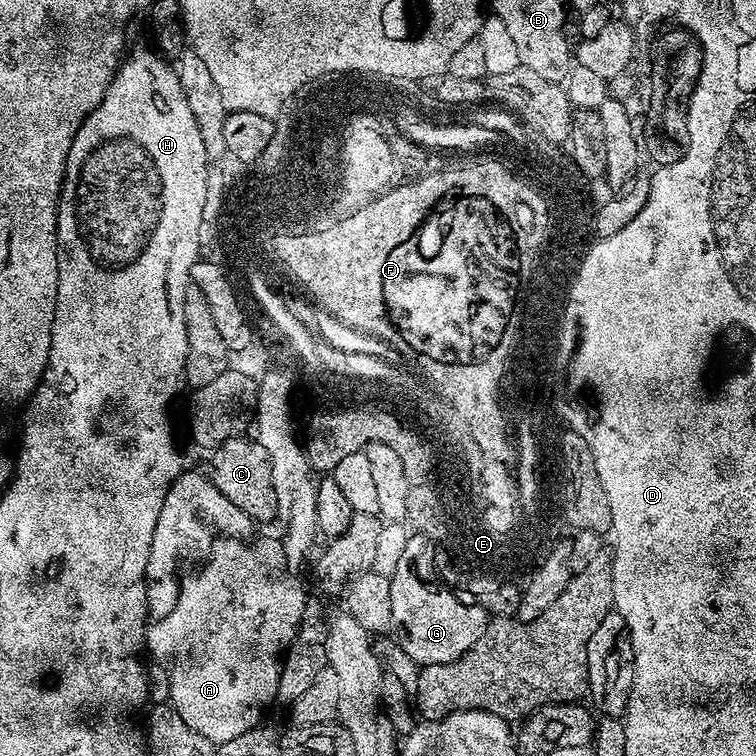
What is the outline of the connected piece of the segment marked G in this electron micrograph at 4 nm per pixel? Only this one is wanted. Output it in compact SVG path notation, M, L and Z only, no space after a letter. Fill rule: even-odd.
M423 534L409 535L408 549L390 576L392 607L399 623L400 620L404 623L404 632L408 635L408 641L403 641L403 650L421 666L454 662L454 658L462 658L462 654L466 654L466 650L470 650L470 646L474 646L474 642L486 634L490 623L490 613L481 603L467 604L459 600L451 587L429 575L432 555L429 537Z

